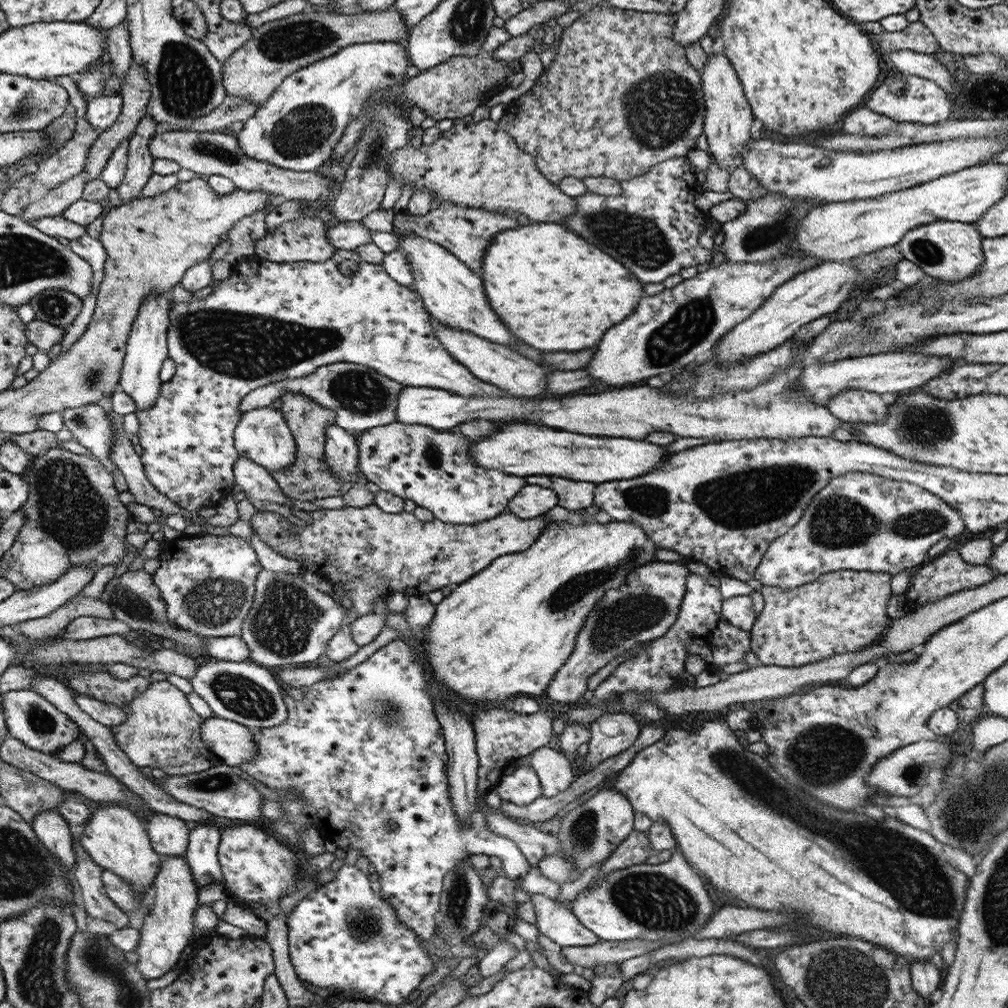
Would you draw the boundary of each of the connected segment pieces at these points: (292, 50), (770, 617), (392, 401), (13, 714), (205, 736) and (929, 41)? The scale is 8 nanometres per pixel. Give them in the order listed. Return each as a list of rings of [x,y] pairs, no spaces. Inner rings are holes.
[[[396,8],[378,12],[360,10],[325,13],[317,9],[266,22],[253,31],[252,38],[223,63],[223,83],[230,96],[244,97],[251,103],[264,103],[283,84],[283,80],[309,64],[335,55],[344,47],[401,40],[409,30]]]
[[[840,570],[824,573],[816,580],[798,588],[782,590],[777,586],[761,588],[765,605],[758,613],[756,622],[750,630],[751,651],[756,654],[762,665],[780,665],[796,668],[812,664],[823,658],[837,654],[856,652],[870,646],[891,622],[886,614],[891,593],[891,575],[886,572]]]
[[[342,361],[318,367],[308,376],[279,380],[256,388],[245,396],[240,408],[242,412],[246,412],[271,406],[276,398],[280,398],[288,391],[304,393],[324,408],[336,411],[335,424],[340,428],[358,432],[396,422],[397,400],[403,388],[403,384],[387,379],[365,364]]]
[[[16,690],[1,694],[2,709],[10,736],[20,739],[28,748],[56,757],[73,740],[78,739],[81,730],[62,710],[52,705],[33,690]]]
[[[217,717],[204,719],[202,739],[221,764],[234,769],[258,756],[253,730],[232,720]]]
[[[912,22],[901,31],[888,32],[878,36],[880,52],[888,55],[895,50],[913,50],[920,54],[935,54],[940,46],[931,30],[922,22]]]

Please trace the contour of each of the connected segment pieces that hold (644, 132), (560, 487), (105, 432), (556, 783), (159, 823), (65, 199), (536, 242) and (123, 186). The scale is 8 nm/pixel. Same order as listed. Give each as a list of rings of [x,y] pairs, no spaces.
[[[597,7],[584,13],[569,27],[565,28],[561,42],[558,42],[558,58],[545,68],[534,82],[532,88],[518,99],[507,104],[504,115],[498,124],[507,130],[524,152],[530,153],[537,167],[552,183],[558,184],[564,177],[583,179],[585,176],[608,176],[614,180],[625,181],[643,175],[665,160],[684,156],[695,149],[696,138],[704,132],[705,98],[701,85],[701,74],[685,56],[685,48],[673,37],[676,15],[656,14],[654,12],[635,12],[616,7]]]
[[[542,474],[528,476],[525,479],[527,485],[554,489],[559,497],[557,505],[567,510],[582,510],[595,504],[595,485],[592,481],[572,480],[568,477],[559,476],[542,476]]]
[[[92,403],[63,410],[62,415],[64,428],[70,430],[73,438],[78,444],[90,450],[92,457],[98,459],[109,471],[118,469],[109,459],[111,448],[114,444],[114,433],[113,426],[111,426],[111,421],[107,417],[107,412],[104,411],[104,408],[100,407],[98,403]]]
[[[543,746],[524,757],[522,763],[530,766],[542,781],[542,794],[546,798],[556,796],[575,782],[568,758],[552,748]]]
[[[154,813],[148,822],[148,836],[151,836],[155,851],[166,857],[184,857],[190,842],[191,825],[167,814]]]
[[[84,168],[76,176],[66,179],[56,188],[50,189],[42,199],[28,204],[28,208],[20,218],[24,222],[28,222],[61,216],[72,204],[82,198],[82,191],[86,183],[87,172]]]
[[[531,223],[500,231],[483,261],[484,289],[508,330],[544,352],[572,352],[598,344],[600,336],[634,312],[645,292],[628,268],[582,240],[568,226]]]
[[[146,114],[130,138],[127,169],[122,182],[115,188],[123,202],[136,199],[153,174],[154,158],[149,151],[149,142],[156,134],[157,124],[158,122]]]

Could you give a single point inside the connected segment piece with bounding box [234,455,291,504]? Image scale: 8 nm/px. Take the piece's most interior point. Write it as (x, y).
(257, 482)

